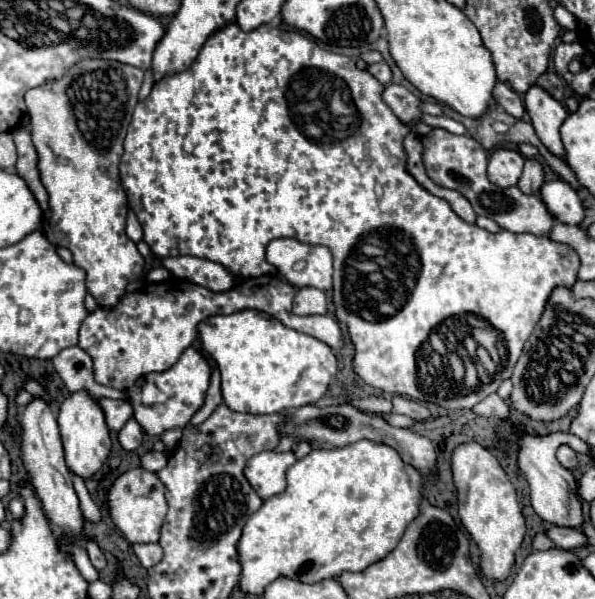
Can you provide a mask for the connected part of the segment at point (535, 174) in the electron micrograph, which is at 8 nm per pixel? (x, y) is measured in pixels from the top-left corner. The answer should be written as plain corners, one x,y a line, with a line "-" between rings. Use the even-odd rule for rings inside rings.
525,159
525,169
519,179
519,189
527,195
537,195
545,183
543,165
537,159

